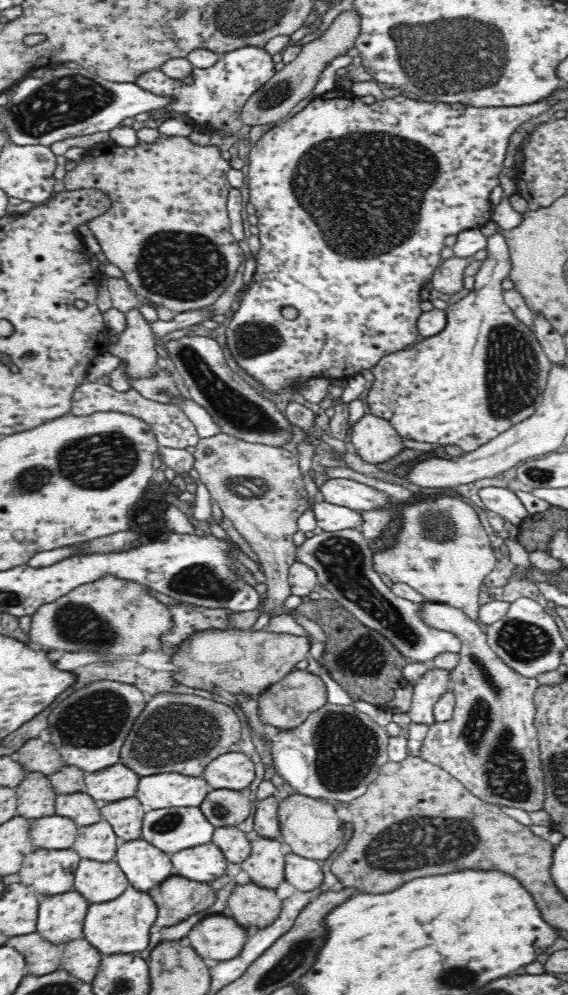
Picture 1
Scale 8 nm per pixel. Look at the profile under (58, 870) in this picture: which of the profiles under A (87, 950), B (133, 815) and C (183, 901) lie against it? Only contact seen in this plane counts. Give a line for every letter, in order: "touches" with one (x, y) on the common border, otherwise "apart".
A: apart
B: apart
C: apart

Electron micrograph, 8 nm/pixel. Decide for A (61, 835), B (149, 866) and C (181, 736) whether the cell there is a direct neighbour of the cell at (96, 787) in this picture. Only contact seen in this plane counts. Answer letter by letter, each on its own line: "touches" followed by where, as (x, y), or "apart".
A: apart
B: apart
C: touches (130, 768)

